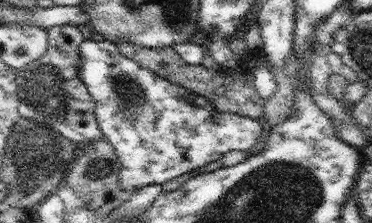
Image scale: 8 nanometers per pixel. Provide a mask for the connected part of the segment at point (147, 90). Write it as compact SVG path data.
M84 40L80 44L79 54L80 77L93 97L94 111L104 139L114 146L121 163L119 180L124 189L132 191L146 185L167 186L171 179L188 172L197 172L200 167L218 161L229 151L252 149L263 132L258 120L219 111L207 97L168 81L132 61L110 40Z

